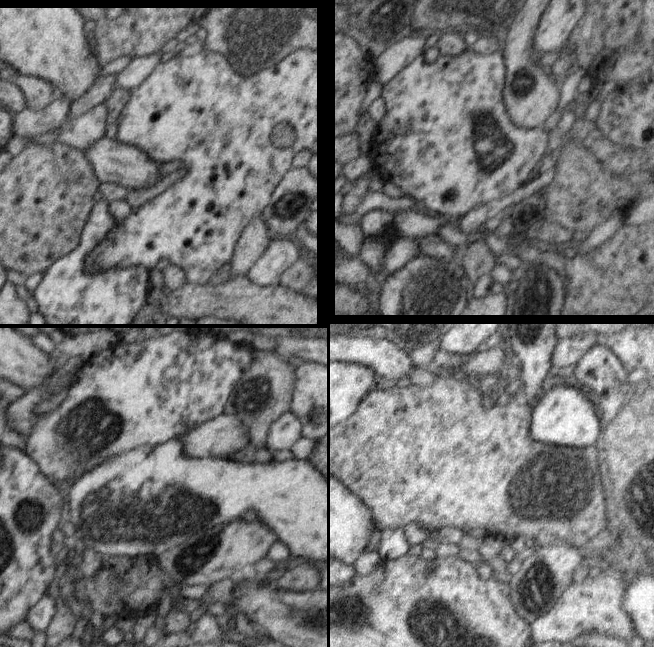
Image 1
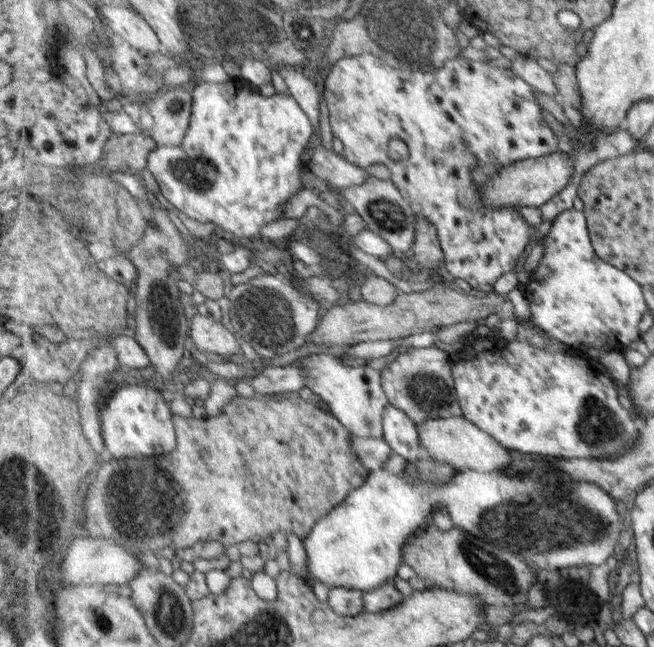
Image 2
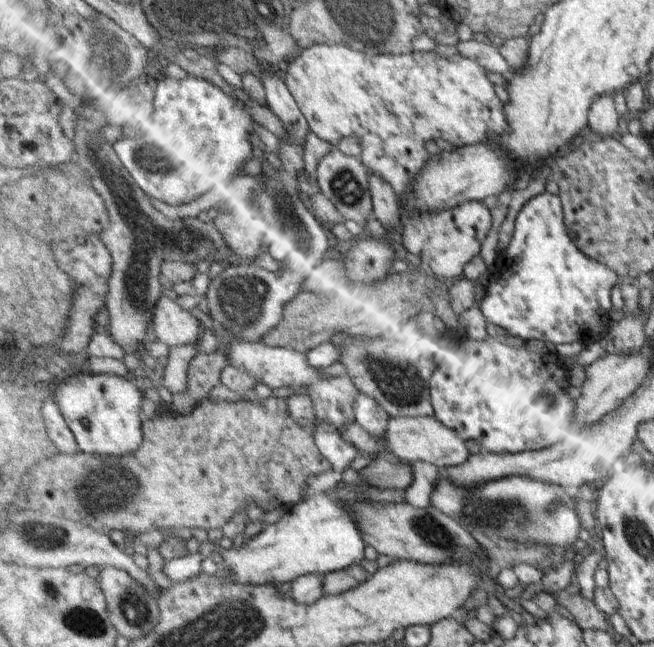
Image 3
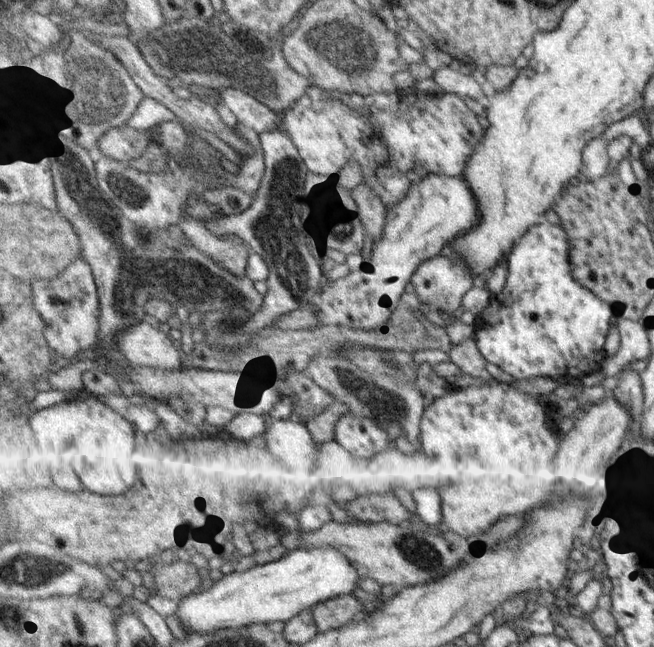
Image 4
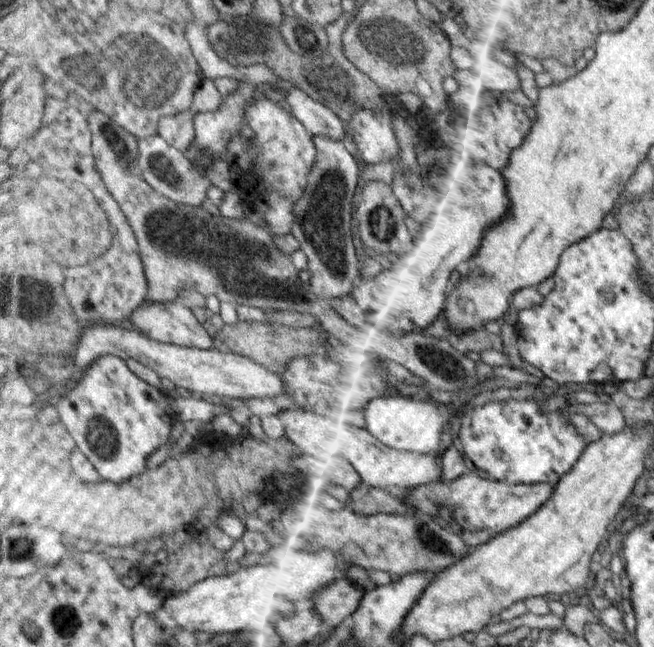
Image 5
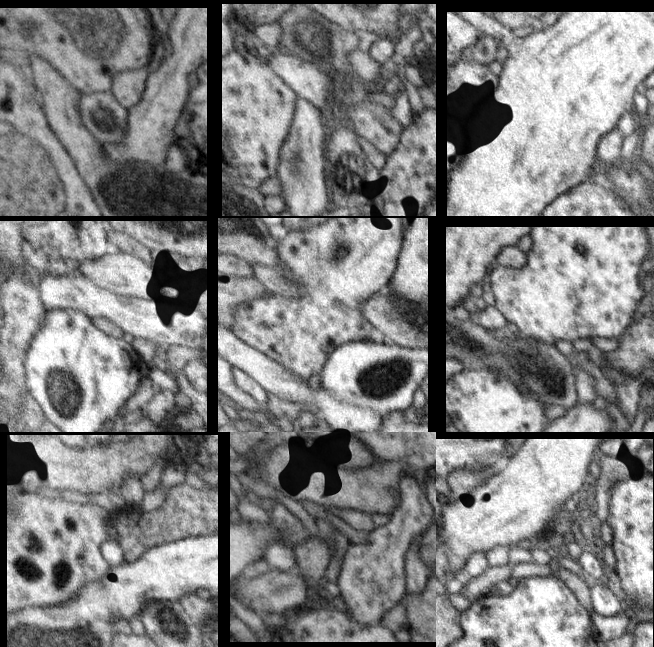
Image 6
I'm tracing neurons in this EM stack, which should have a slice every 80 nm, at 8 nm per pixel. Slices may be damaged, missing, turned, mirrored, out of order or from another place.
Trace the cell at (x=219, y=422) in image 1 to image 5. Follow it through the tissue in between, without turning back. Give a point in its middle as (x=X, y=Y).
(x=315, y=434)

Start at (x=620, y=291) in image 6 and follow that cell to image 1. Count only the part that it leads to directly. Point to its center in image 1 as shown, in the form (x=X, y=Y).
(x=72, y=304)

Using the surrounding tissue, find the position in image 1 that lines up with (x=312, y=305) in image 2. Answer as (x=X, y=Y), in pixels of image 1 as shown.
(x=379, y=281)

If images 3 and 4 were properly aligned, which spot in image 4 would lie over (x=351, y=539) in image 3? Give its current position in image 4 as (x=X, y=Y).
(x=352, y=569)

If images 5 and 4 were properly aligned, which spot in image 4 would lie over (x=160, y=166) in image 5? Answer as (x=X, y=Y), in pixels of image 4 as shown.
(x=113, y=179)

